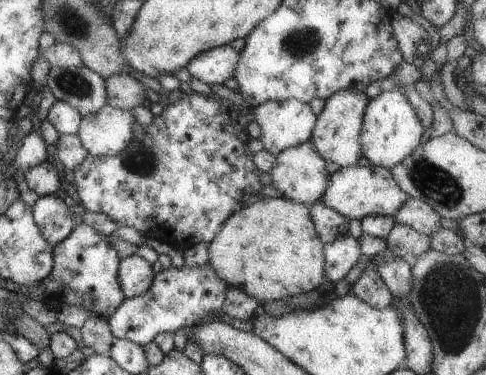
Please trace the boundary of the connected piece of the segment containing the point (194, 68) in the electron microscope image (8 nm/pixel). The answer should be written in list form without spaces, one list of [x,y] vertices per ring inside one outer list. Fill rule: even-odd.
[[[230,44],[215,47],[196,55],[186,68],[194,79],[208,85],[222,85],[232,77],[239,59],[239,52]]]

